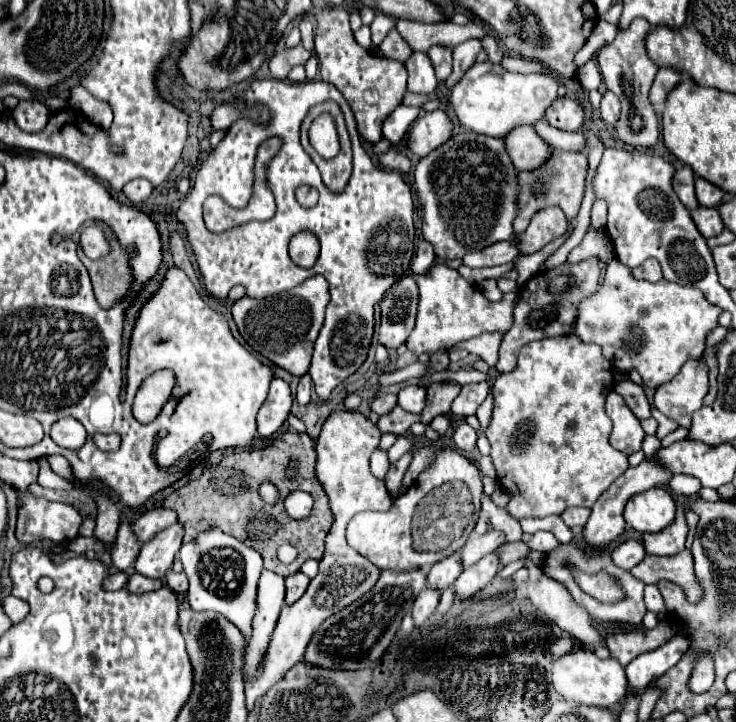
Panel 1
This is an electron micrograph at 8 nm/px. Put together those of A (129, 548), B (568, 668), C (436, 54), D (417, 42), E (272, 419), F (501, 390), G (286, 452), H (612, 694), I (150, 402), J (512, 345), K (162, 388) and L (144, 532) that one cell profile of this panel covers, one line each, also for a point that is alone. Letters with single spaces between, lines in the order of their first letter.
A
B H
C
D
E
F
G
I K
J
L

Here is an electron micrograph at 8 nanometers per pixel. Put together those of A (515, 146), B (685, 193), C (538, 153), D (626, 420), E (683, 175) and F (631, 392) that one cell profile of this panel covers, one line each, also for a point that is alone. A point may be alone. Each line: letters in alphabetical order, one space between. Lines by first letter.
A C
B E
D
F

